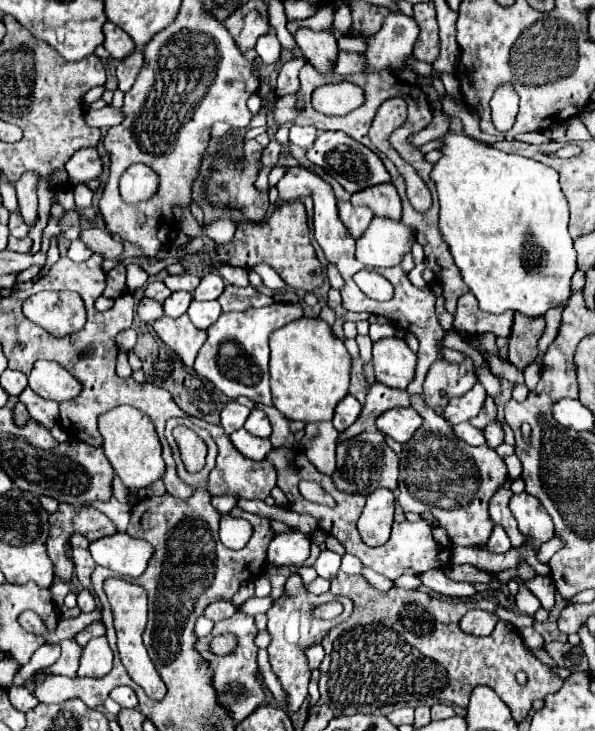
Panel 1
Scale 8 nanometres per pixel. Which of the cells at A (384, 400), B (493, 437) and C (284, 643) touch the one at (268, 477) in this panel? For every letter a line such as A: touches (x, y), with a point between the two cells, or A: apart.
A: apart
B: apart
C: apart

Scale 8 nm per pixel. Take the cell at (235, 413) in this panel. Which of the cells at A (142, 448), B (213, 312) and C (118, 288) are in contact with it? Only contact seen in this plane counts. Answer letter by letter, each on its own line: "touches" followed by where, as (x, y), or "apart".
A: apart
B: apart
C: apart

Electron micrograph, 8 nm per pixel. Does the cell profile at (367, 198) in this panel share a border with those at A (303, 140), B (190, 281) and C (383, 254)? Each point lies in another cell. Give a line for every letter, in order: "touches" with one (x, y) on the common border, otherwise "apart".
A: apart
B: apart
C: touches (388, 218)

